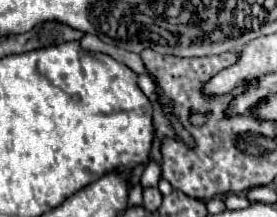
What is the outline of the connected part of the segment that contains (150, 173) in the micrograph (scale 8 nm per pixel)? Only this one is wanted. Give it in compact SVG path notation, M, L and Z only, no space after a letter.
M149 160L143 176L141 176L141 186L147 188L147 186L157 186L161 180L161 164L155 162L155 160Z

